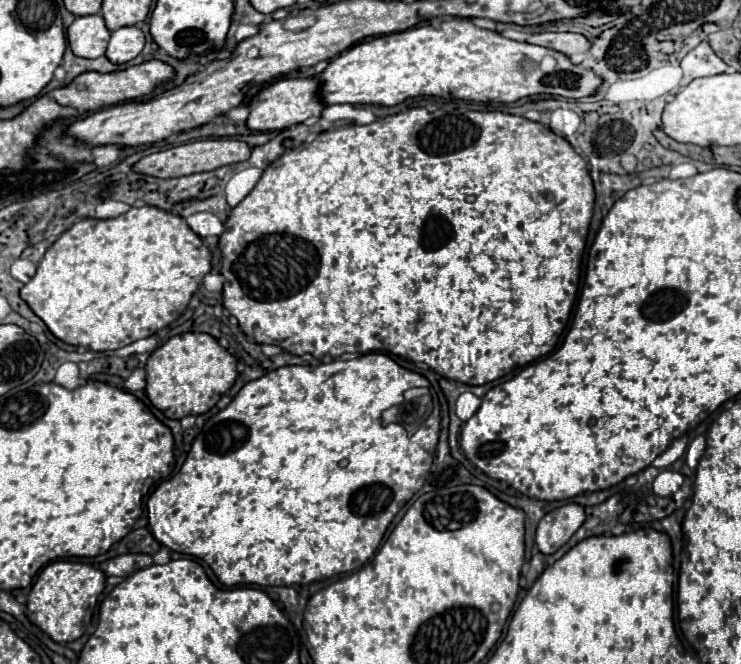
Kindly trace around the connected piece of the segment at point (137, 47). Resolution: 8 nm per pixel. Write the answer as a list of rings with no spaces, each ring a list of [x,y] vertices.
[[[122,27],[112,33],[106,57],[114,65],[124,65],[132,61],[142,51],[142,47],[144,47],[144,33],[140,31],[140,27]]]

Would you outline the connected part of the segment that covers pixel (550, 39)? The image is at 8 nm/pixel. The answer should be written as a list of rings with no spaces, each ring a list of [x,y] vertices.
[[[534,33],[526,41],[534,43],[534,45],[550,47],[550,49],[560,51],[564,55],[586,53],[592,47],[592,43],[580,33]]]

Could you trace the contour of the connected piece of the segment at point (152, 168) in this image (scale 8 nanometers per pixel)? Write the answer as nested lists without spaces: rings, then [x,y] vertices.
[[[200,139],[200,141],[192,141],[192,143],[184,143],[184,145],[176,145],[176,147],[168,147],[158,153],[152,153],[152,155],[140,159],[134,165],[134,171],[152,175],[152,177],[160,177],[160,179],[170,179],[170,177],[182,177],[182,175],[192,175],[192,173],[214,171],[214,169],[230,165],[230,163],[246,161],[250,157],[250,153],[252,153],[252,147],[238,139]]]

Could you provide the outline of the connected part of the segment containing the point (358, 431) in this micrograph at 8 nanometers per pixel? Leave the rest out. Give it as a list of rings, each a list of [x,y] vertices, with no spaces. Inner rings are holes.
[[[366,353],[352,361],[334,359],[330,363],[320,363],[318,367],[312,367],[312,365],[280,367],[276,371],[266,373],[264,377],[260,377],[256,381],[246,383],[226,409],[222,409],[218,415],[210,417],[204,423],[200,435],[192,443],[192,449],[190,449],[182,469],[174,477],[162,481],[156,487],[156,491],[149,495],[146,511],[152,535],[156,537],[158,543],[162,543],[164,547],[168,547],[172,551],[204,559],[210,565],[210,569],[216,573],[220,583],[226,587],[235,585],[260,585],[260,587],[308,585],[308,583],[320,581],[324,577],[334,577],[340,573],[350,573],[350,571],[360,569],[378,551],[388,525],[392,523],[396,513],[404,507],[404,501],[410,501],[412,495],[424,485],[432,459],[434,459],[434,453],[436,453],[438,433],[440,433],[438,411],[434,411],[428,417],[426,425],[422,429],[418,429],[414,435],[408,435],[402,425],[382,425],[382,421],[380,421],[382,411],[386,411],[394,405],[400,405],[404,401],[404,397],[402,397],[404,391],[408,391],[412,387],[428,387],[428,381],[422,375],[400,367],[396,361],[392,361],[388,355],[382,355],[382,353]]]

